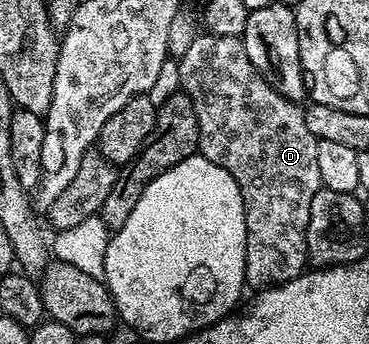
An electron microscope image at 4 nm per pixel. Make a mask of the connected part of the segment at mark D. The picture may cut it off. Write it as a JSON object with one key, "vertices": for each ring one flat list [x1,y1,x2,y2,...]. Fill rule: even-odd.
{"vertices":[[201,33,186,47,178,63,181,90,192,101,200,125,198,151,212,165,228,169,240,185,246,206,246,287,255,292,279,287,307,270,306,230,312,197,322,188,320,168,316,166,318,138,304,121,304,110,295,100,285,99,272,89,263,75,248,61,248,53,239,37,216,37]]}

